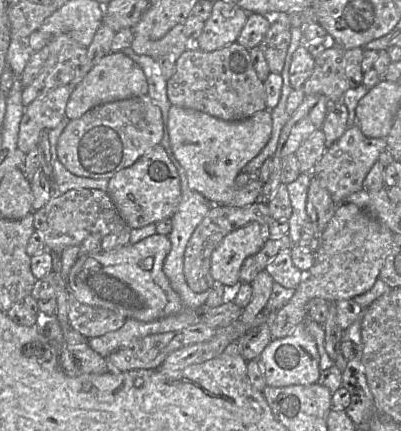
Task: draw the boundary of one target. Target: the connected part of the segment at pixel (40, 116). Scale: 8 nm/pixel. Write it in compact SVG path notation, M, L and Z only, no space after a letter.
M72 85L58 87L25 107L17 142L17 147L22 153L27 154L36 148L41 135L61 123L74 88Z

